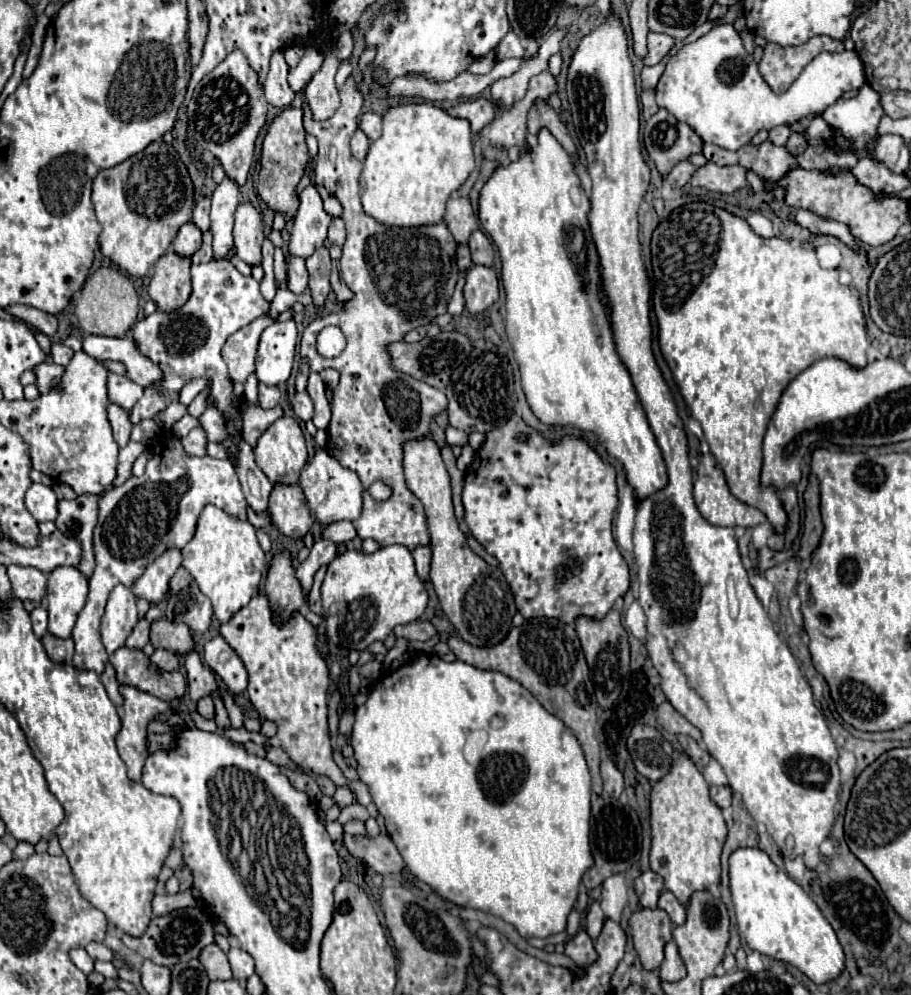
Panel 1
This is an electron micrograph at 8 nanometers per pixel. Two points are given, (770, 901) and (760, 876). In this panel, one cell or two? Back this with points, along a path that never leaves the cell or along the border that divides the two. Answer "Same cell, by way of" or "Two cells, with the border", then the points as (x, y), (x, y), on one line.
Same cell, by way of (765, 889)

